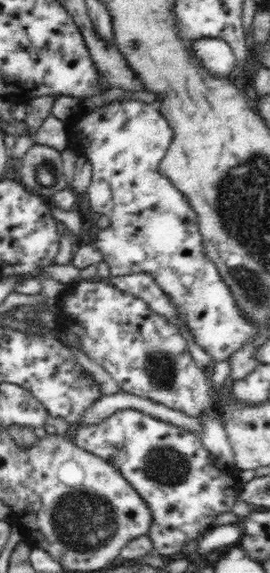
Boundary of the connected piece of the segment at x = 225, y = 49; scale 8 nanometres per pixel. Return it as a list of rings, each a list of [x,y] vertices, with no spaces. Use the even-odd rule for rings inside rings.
[[[200,38],[190,41],[189,47],[214,77],[228,77],[237,66],[233,49],[222,39]]]

